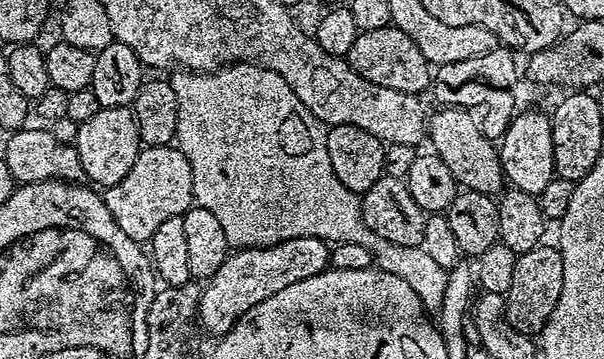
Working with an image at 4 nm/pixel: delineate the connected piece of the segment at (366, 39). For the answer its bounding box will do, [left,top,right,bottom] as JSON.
[345,26,433,96]

